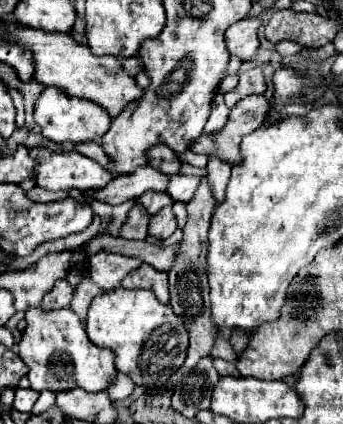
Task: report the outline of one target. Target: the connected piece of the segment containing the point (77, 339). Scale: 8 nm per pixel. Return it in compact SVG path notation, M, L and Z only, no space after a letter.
M29 308L25 312L25 320L27 328L19 342L19 356L29 366L27 376L33 390L65 392L83 388L87 392L99 392L107 390L109 384L115 380L115 354L111 354L111 350L95 346L87 338L79 316L71 308L51 312L45 312L43 308Z

